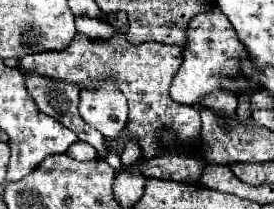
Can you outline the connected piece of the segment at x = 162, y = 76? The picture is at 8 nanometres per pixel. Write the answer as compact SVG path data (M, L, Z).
M76 33L76 39L64 51L44 51L26 55L20 59L24 71L38 71L42 75L76 83L80 87L96 87L100 81L114 75L122 93L130 105L128 131L132 139L140 139L140 147L144 151L142 159L152 159L162 153L158 143L158 133L162 129L174 131L178 135L178 143L184 147L182 153L198 153L200 149L200 111L190 105L180 105L170 99L170 83L182 63L182 47L164 45L164 43L140 43L132 45L126 41L124 33L114 33L110 39L90 39L82 33Z

